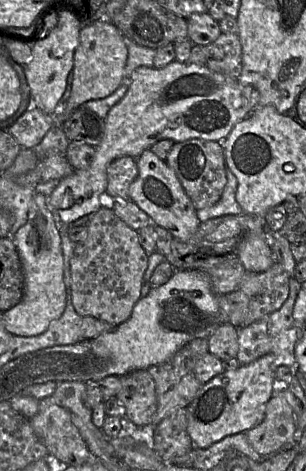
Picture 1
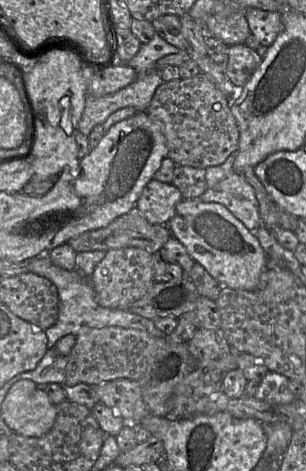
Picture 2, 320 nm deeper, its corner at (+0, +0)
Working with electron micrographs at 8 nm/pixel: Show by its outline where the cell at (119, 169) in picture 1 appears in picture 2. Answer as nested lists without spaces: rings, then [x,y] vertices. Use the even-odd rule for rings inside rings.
[[[151,179],[143,189],[136,207],[152,224],[165,225],[176,213],[176,206],[183,200],[180,190],[172,183]]]

